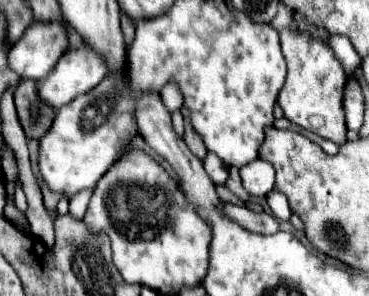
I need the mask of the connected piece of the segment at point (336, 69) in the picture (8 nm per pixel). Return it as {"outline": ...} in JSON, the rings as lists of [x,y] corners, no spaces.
{"outline":[[[284,28],[280,30],[282,54],[288,64],[286,82],[278,94],[278,104],[284,116],[304,130],[316,132],[318,136],[336,142],[338,146],[346,142],[346,122],[344,122],[344,84],[346,74],[340,60],[334,56],[328,42],[314,38],[308,32],[298,32]]]}

